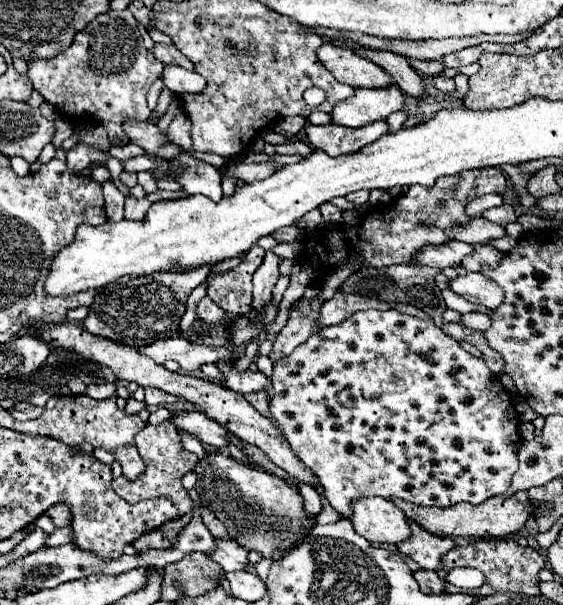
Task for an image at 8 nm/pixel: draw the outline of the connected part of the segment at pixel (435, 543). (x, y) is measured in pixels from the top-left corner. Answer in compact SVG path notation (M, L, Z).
M409 521L409 527L411 527L411 539L405 539L403 543L397 543L399 553L417 561L423 569L437 571L441 567L441 557L447 551L451 551L451 547L455 547L457 543L451 537L429 535L415 521Z

